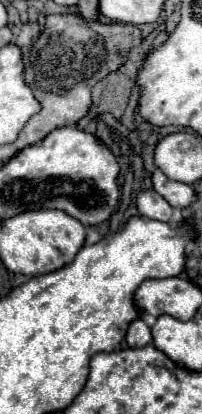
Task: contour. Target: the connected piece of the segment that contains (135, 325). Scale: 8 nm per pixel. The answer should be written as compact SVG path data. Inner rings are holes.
M136 318L132 320L132 324L128 326L128 332L126 332L126 342L130 348L142 348L142 346L148 346L152 342L152 334L150 334L150 328L144 320Z

